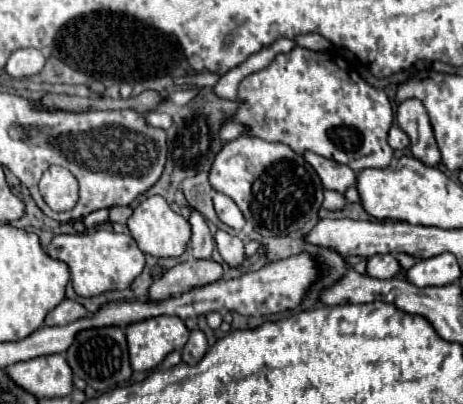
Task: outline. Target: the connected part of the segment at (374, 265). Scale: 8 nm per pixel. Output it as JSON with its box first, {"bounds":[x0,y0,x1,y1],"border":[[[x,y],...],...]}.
{"bounds":[368,254,402,280],"border":[[[376,254],[368,260],[368,274],[372,278],[386,280],[386,278],[394,278],[400,272],[402,272],[402,266],[394,254]]]}

